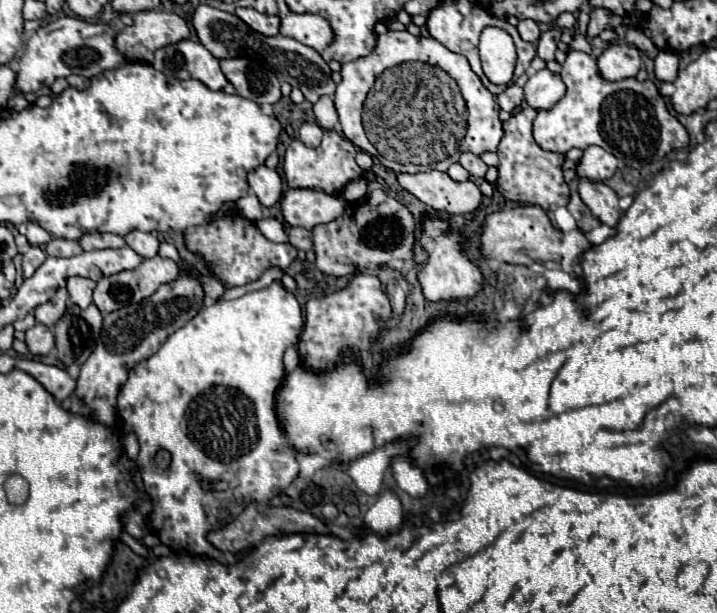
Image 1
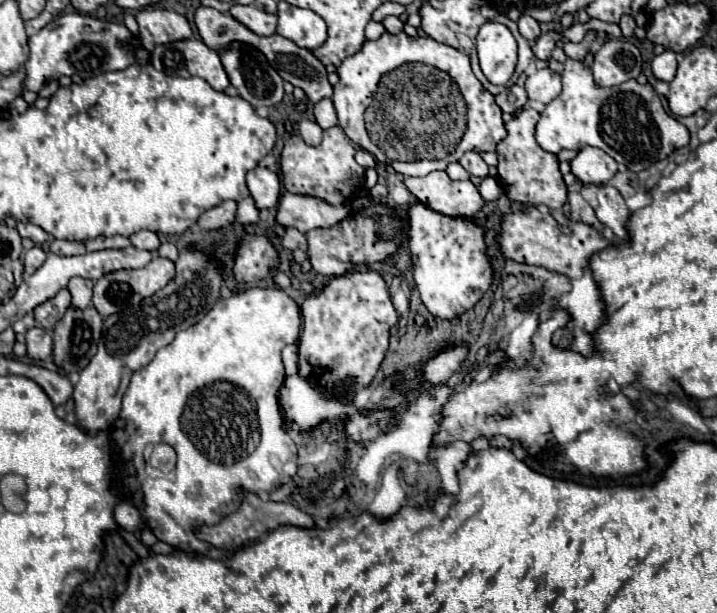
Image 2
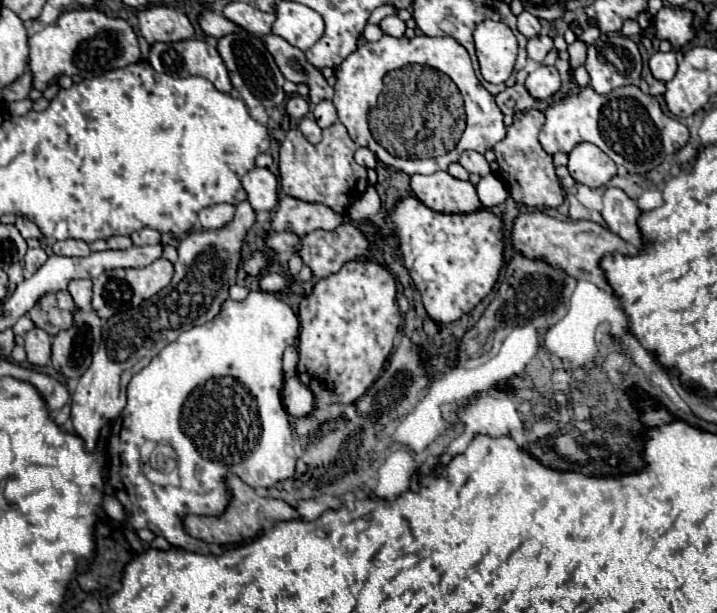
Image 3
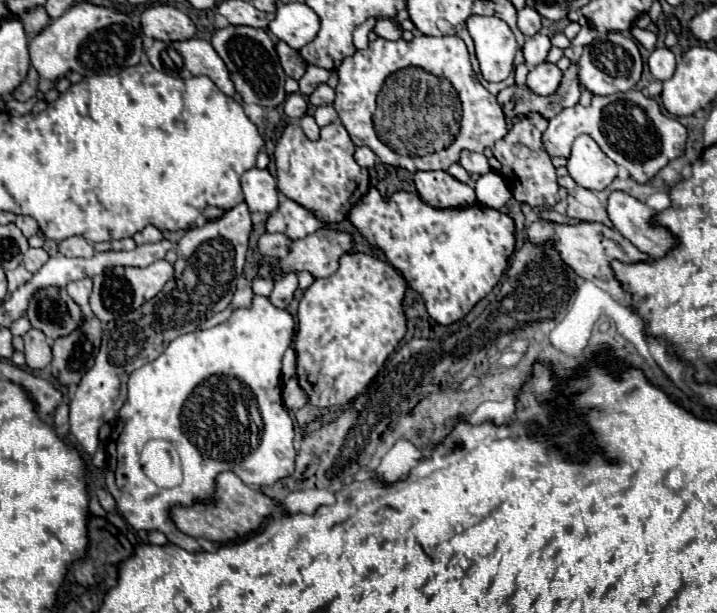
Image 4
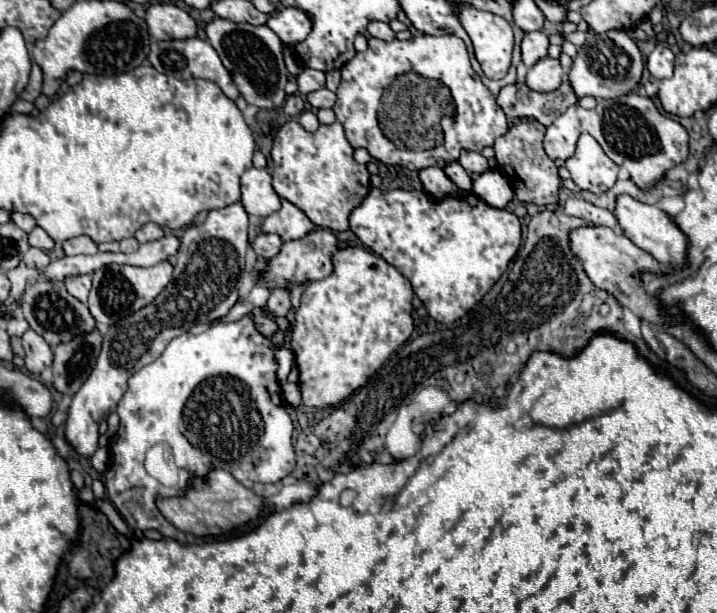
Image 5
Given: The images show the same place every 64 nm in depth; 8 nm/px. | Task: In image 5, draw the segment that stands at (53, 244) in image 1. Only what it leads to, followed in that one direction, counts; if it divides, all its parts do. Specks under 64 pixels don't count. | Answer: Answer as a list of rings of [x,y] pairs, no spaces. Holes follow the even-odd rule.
[[[78,236],[78,238],[72,238],[64,244],[64,250],[68,256],[72,254],[96,254],[96,244],[92,240],[88,240],[88,236]]]

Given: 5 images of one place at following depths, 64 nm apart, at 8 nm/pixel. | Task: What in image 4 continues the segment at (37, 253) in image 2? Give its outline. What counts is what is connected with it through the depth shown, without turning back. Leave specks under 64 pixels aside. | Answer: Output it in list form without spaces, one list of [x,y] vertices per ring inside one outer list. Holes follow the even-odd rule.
[[[30,248],[30,250],[26,252],[26,256],[24,256],[24,262],[26,262],[26,268],[28,268],[30,272],[36,272],[36,270],[40,270],[40,268],[46,264],[48,258],[50,258],[50,256],[48,256],[42,248]]]

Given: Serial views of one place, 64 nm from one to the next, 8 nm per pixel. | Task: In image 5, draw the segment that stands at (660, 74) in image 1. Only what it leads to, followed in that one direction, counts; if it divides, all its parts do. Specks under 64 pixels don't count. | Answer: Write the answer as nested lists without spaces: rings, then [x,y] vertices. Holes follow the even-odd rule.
[[[656,44],[654,52],[648,56],[646,66],[648,66],[648,70],[654,78],[658,78],[658,80],[670,78],[672,72],[674,72],[674,54],[670,52],[668,46]]]

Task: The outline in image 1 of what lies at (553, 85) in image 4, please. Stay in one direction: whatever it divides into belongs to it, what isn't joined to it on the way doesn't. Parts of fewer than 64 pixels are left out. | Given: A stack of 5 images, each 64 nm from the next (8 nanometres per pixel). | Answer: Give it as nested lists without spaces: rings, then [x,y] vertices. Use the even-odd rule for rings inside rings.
[[[548,68],[532,74],[524,86],[524,100],[534,110],[550,110],[554,108],[566,94],[566,86],[562,78]]]

